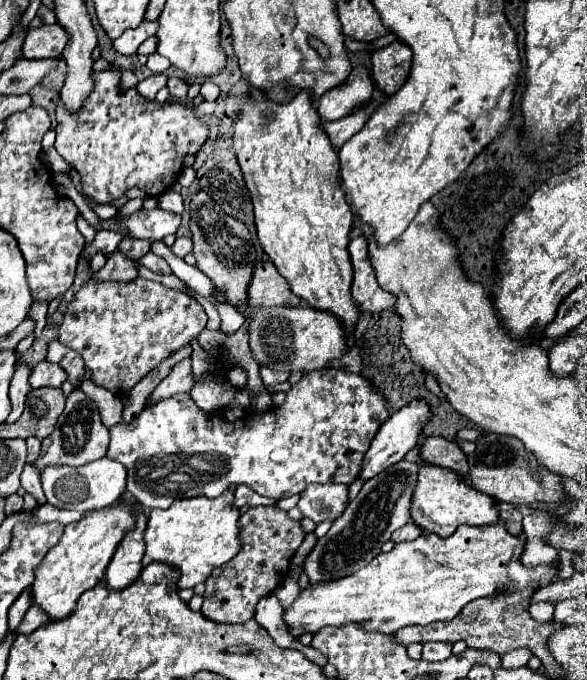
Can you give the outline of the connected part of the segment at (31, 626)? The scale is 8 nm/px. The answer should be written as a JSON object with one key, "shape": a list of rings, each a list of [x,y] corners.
{"shape":[[[32,605],[26,611],[24,619],[20,621],[20,625],[16,629],[16,635],[30,635],[32,631],[36,631],[38,627],[42,627],[46,623],[48,623],[48,613],[44,609],[40,609],[40,605]]]}

